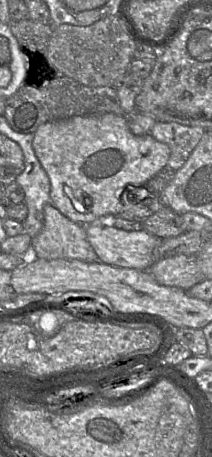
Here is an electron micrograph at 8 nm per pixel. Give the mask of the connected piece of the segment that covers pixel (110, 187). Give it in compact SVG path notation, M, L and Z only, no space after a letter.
M91 113L54 120L40 125L32 141L36 157L50 180L50 202L64 216L84 226L104 215L117 215L127 209L129 188L138 188L167 166L170 148L151 134L135 135L124 114Z

